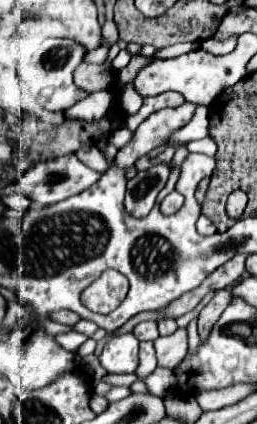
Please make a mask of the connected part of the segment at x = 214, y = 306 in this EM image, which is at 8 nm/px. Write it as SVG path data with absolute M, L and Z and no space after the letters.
M220 289L220 291L216 291L214 297L202 307L202 311L200 311L200 315L198 315L198 333L200 333L202 339L208 335L210 327L216 323L216 319L220 317L220 313L228 307L230 299L232 299L230 291Z

